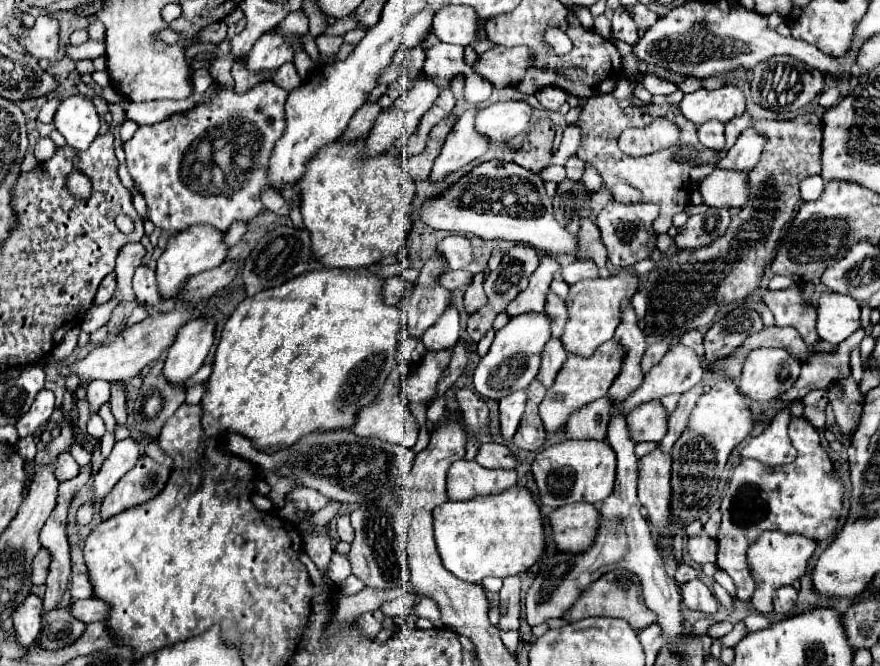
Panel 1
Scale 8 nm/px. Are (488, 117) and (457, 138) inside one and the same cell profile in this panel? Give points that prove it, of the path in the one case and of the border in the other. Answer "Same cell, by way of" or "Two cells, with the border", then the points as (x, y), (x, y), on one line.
Two cells, with the border (481, 109), (481, 111), (477, 112), (477, 115), (475, 116), (476, 131), (479, 131), (482, 135), (485, 135), (485, 138), (490, 138), (492, 143)

